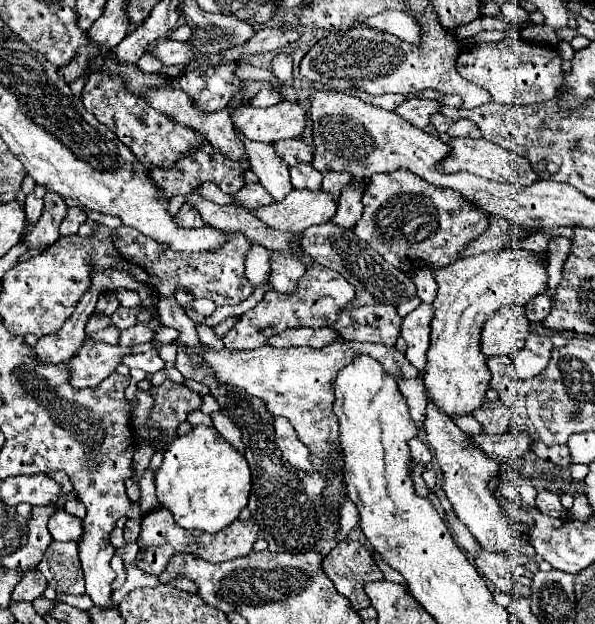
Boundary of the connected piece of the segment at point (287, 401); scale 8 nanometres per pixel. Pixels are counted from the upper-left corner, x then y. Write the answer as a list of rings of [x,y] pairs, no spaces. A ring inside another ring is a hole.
[[[335,342],[329,348],[321,348],[321,350],[263,346],[251,352],[227,352],[225,348],[221,352],[215,352],[213,348],[205,348],[203,360],[215,372],[215,376],[219,376],[219,382],[237,386],[247,394],[261,398],[271,414],[285,416],[293,424],[299,440],[309,448],[311,462],[317,472],[323,474],[323,470],[337,468],[343,474],[345,464],[343,464],[343,448],[339,444],[339,420],[333,412],[333,402],[335,402],[333,384],[339,370],[351,364],[355,356],[363,356],[363,354],[383,364],[383,370],[393,378],[413,380],[421,376],[421,372],[409,364],[403,350],[397,350],[395,346],[367,344],[367,342]]]

